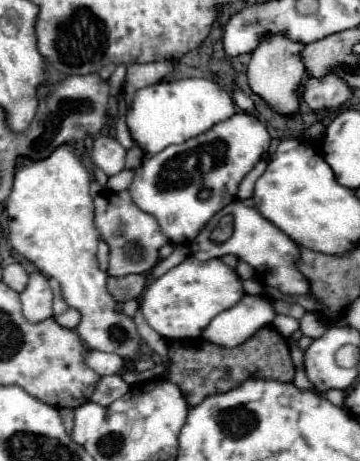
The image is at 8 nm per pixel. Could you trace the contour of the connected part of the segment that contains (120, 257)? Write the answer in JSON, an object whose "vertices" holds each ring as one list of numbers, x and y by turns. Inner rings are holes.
{"vertices":[[127,191,99,195,95,199,95,225,101,233,101,239,109,243,109,267,111,277,123,277,129,273,149,273,159,263,159,249,169,243,159,229,159,223,153,215,141,211,129,197]]}

